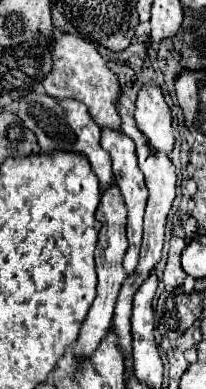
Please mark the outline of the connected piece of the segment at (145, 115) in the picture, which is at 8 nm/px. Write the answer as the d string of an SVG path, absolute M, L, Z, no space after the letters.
M143 85L135 101L135 123L155 151L171 153L175 145L171 109L157 85Z

